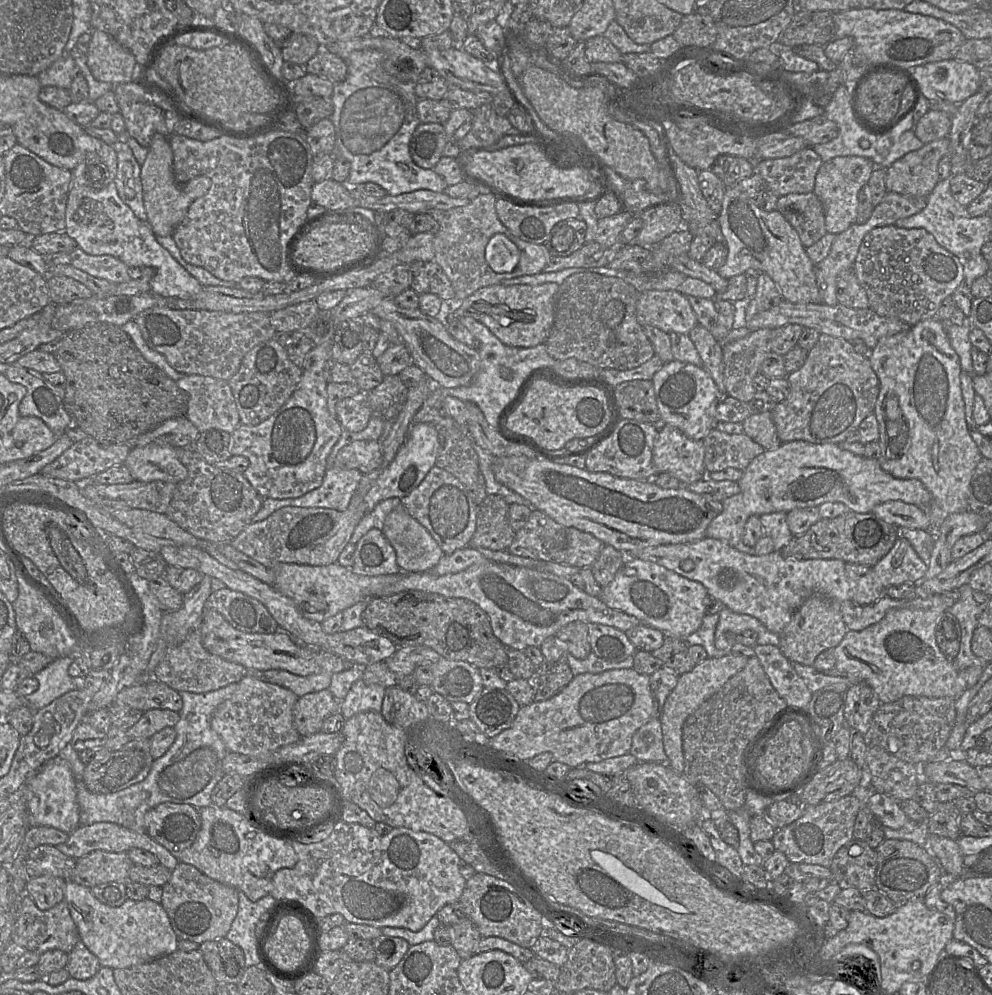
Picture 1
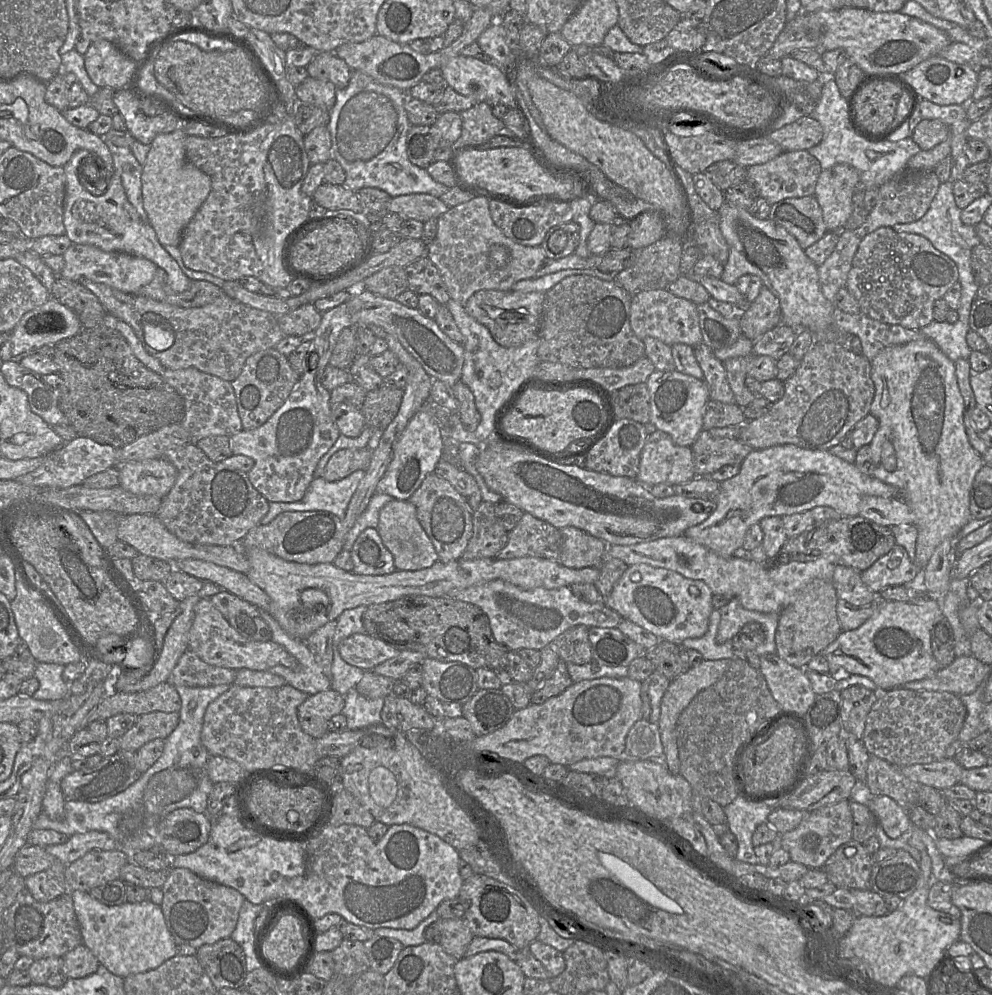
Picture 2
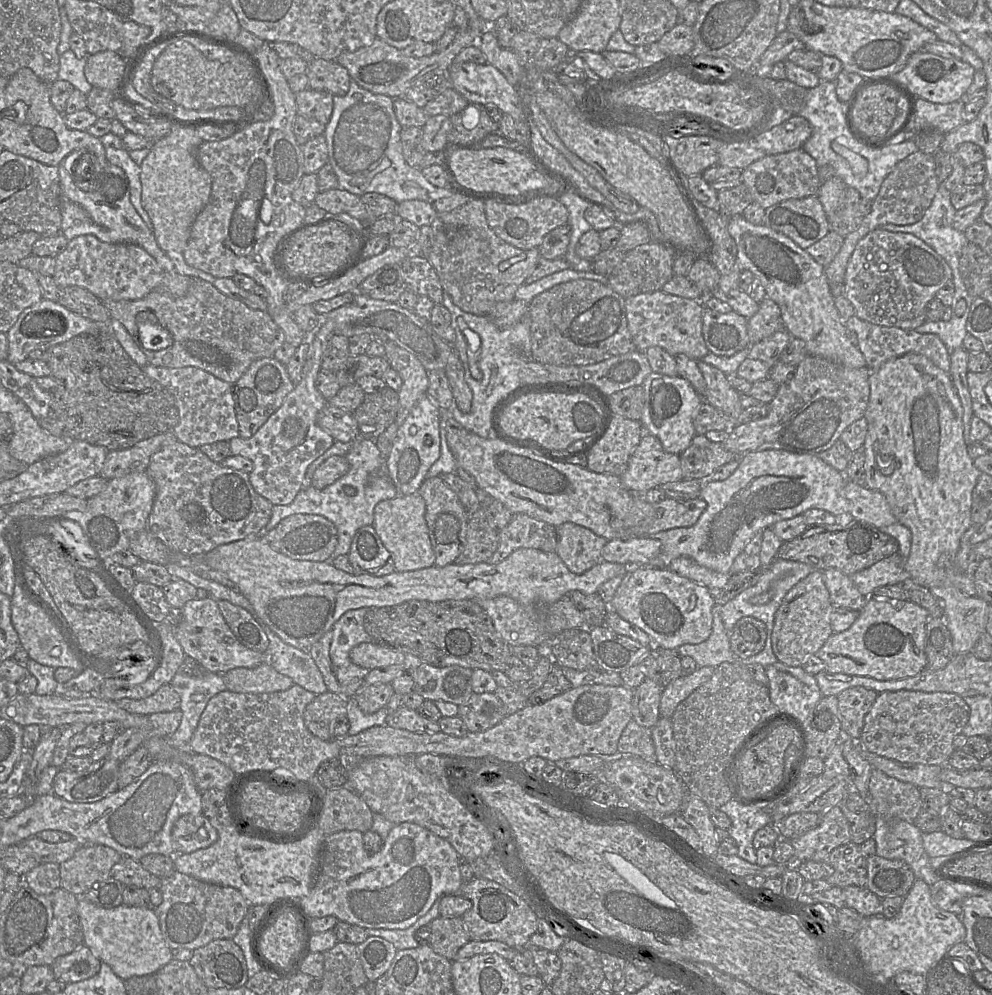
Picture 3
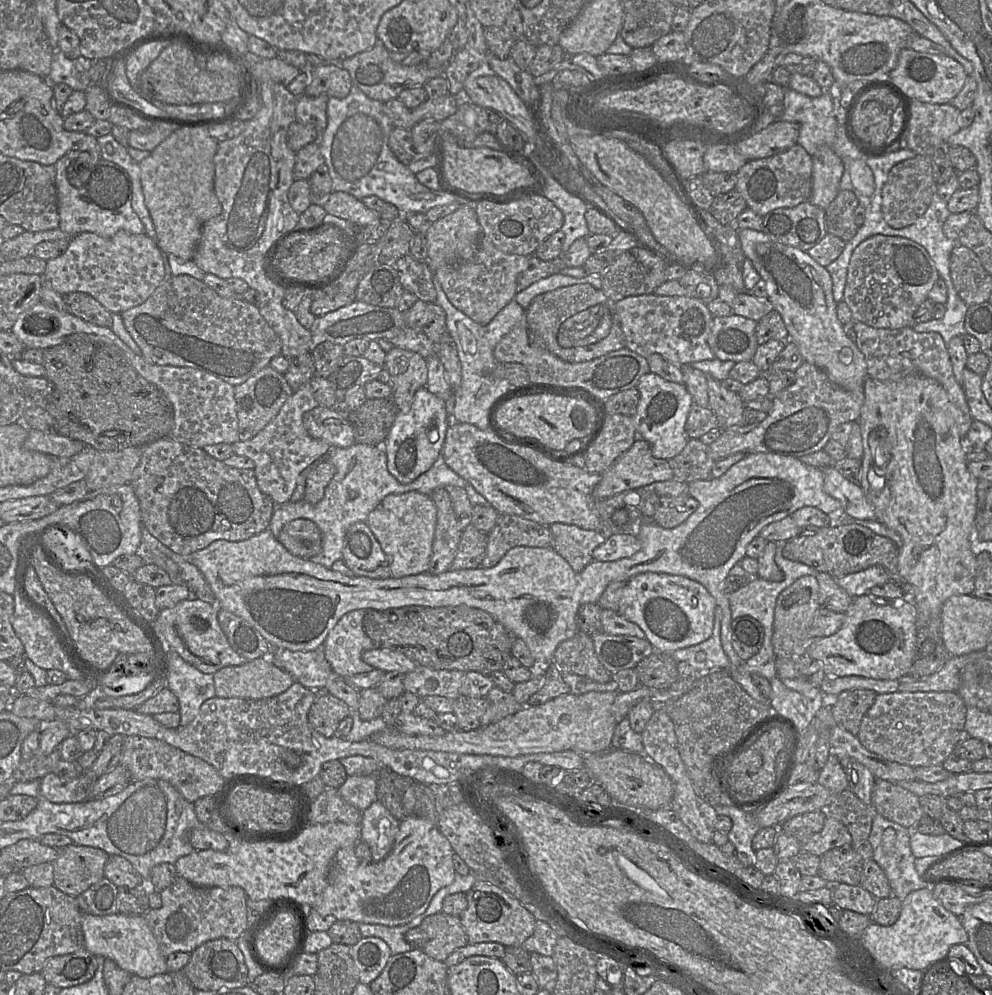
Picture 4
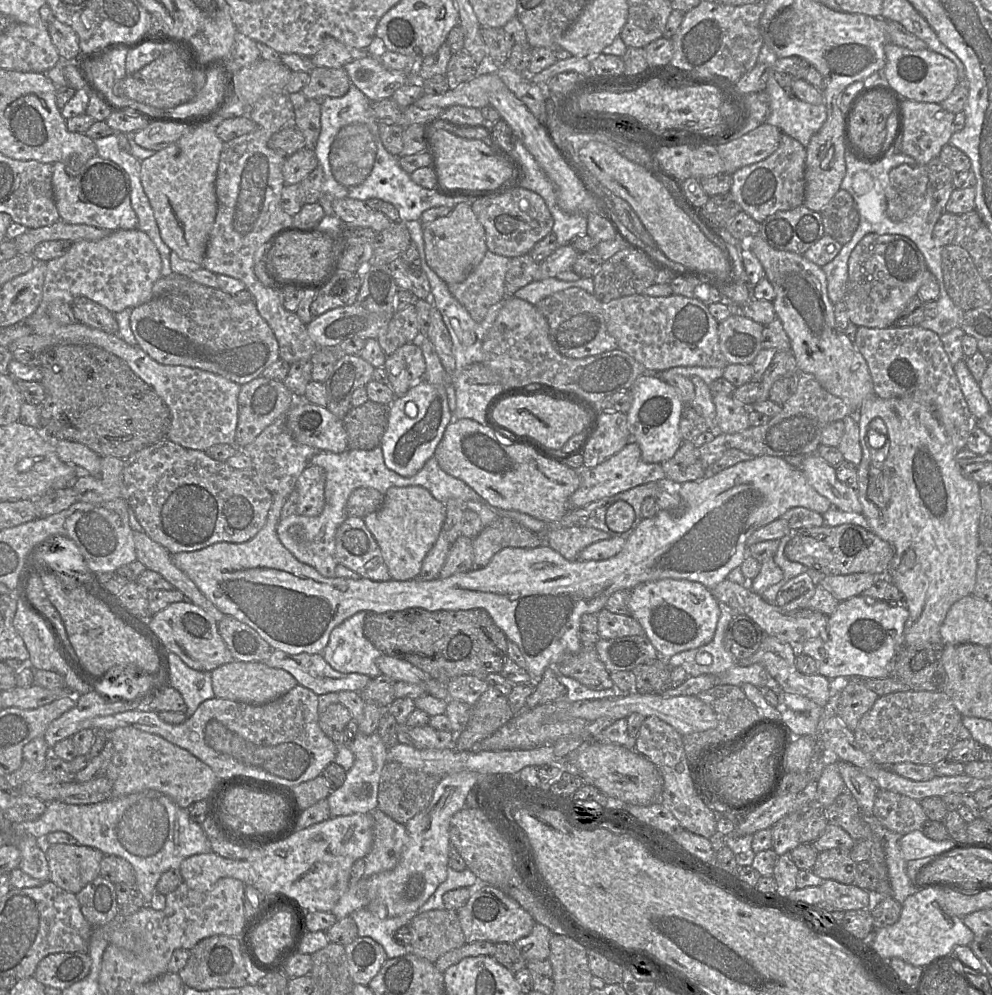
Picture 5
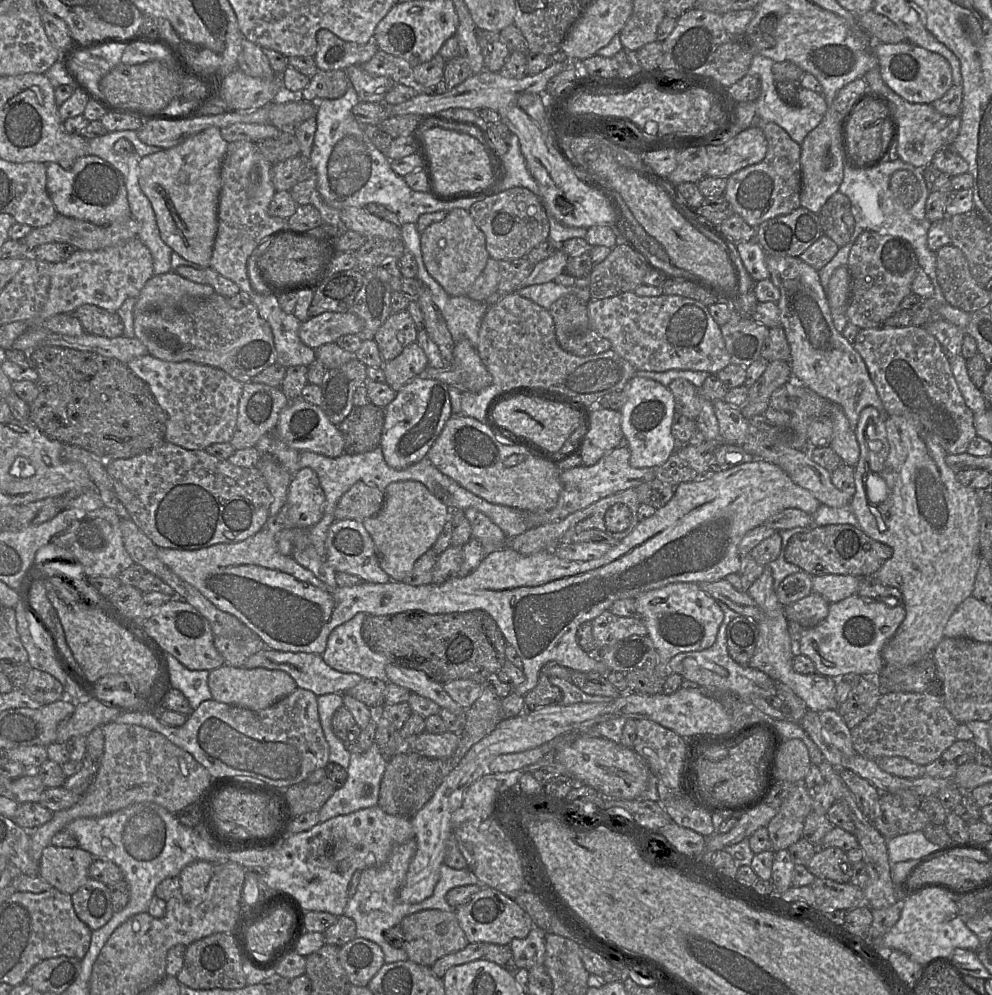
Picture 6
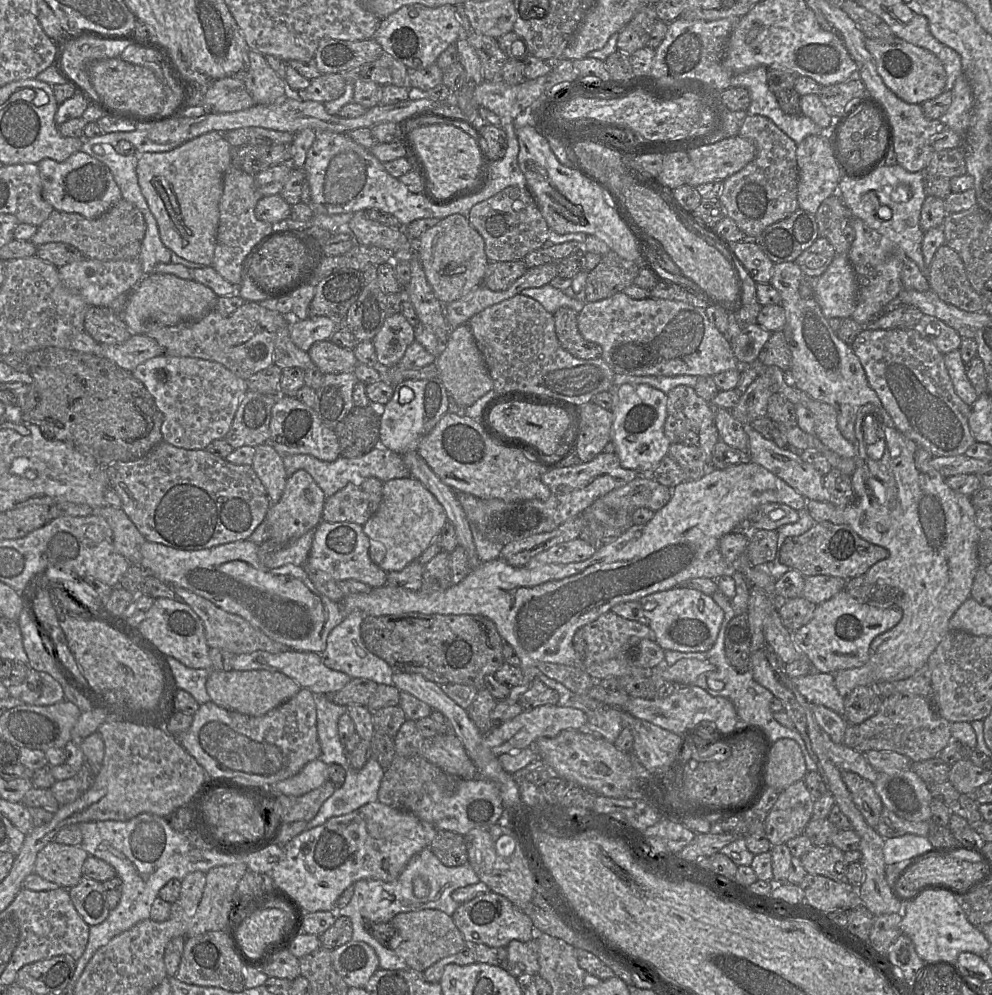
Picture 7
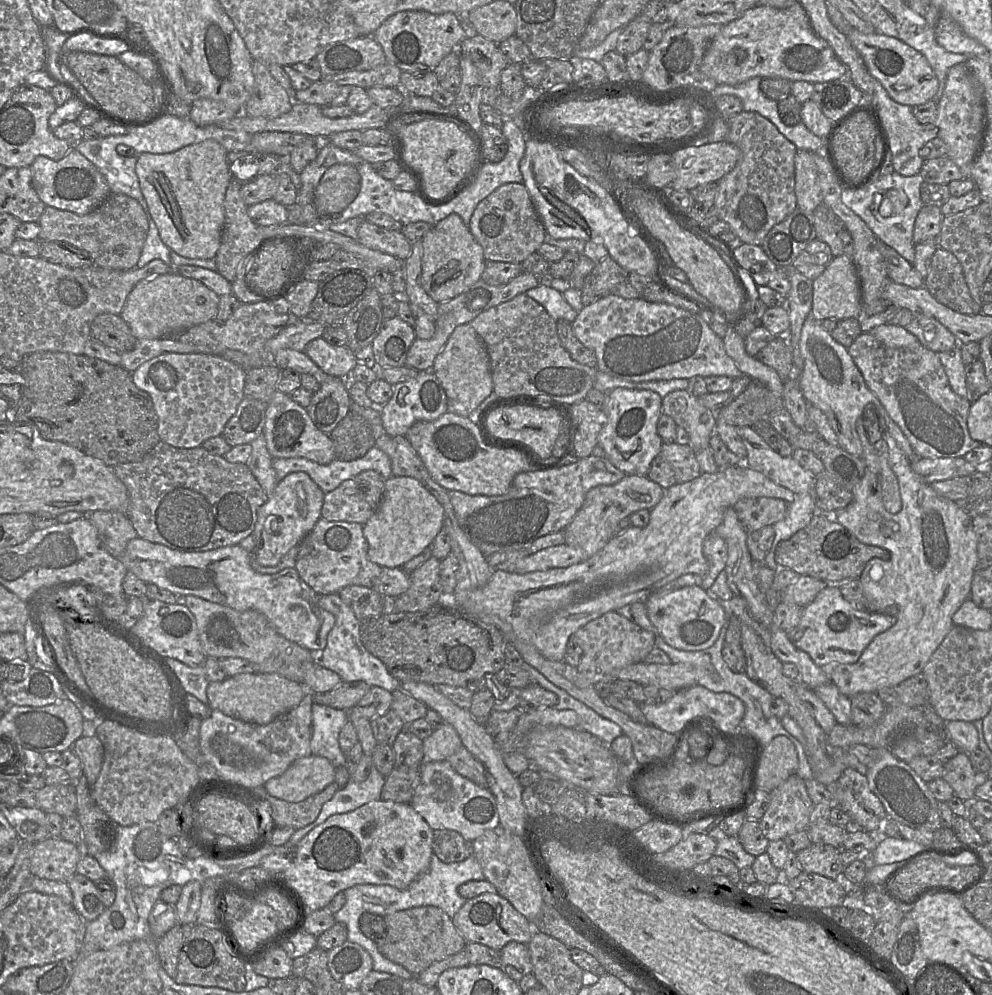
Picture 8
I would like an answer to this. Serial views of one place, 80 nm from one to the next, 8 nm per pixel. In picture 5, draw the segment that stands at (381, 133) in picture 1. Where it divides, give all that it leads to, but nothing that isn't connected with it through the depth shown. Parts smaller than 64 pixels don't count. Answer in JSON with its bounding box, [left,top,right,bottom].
[314,82,474,222]

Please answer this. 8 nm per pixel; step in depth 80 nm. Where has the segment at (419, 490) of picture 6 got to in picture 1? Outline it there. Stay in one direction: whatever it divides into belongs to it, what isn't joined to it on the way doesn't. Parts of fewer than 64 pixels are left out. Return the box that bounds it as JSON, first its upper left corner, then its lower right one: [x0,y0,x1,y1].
[381,505,444,572]

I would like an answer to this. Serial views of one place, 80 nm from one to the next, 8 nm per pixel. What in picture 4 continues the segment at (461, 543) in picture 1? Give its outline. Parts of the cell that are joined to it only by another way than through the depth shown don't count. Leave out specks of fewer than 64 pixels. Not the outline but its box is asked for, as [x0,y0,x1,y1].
[428,488,462,574]

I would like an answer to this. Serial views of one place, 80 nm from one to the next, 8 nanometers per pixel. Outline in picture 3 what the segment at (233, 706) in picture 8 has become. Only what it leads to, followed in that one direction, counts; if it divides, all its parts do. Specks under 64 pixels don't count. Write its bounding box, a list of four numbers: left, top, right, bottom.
[222,662,293,693]

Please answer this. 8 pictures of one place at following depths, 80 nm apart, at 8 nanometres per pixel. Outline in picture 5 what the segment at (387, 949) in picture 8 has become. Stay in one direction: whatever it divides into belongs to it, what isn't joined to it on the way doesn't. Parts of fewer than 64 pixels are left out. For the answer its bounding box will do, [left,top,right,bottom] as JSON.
[409,910,466,963]

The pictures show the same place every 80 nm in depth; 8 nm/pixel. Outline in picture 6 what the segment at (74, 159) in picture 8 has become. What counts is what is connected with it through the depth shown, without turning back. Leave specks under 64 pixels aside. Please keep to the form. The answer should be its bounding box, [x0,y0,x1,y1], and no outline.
[46,155,131,226]

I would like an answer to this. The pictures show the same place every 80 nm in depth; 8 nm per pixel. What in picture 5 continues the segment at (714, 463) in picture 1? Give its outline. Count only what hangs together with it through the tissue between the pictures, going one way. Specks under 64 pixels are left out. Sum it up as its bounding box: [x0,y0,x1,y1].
[661,442,706,484]

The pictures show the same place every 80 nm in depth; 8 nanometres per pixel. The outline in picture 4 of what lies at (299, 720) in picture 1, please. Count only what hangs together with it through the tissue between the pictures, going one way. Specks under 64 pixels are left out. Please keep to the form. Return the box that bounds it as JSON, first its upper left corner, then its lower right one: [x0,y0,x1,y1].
[308,691,351,737]

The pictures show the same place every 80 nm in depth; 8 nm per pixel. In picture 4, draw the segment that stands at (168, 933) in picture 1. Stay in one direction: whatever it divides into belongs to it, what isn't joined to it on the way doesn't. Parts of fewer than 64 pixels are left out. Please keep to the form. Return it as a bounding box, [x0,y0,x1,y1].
[82,913,167,978]

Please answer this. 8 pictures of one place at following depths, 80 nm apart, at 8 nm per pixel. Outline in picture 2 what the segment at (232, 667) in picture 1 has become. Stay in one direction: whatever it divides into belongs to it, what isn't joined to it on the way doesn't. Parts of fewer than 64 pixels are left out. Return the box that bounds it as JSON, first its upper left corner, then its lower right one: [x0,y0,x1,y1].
[167,648,236,687]

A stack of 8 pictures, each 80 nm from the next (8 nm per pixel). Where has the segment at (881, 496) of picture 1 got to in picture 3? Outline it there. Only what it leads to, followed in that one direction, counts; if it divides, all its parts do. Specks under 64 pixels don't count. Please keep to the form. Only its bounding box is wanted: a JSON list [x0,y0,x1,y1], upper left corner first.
[644,450,851,573]

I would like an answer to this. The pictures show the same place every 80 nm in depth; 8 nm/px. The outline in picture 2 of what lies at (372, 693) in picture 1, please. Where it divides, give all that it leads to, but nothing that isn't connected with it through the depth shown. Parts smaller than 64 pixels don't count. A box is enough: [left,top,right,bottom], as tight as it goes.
[342,687,384,730]

